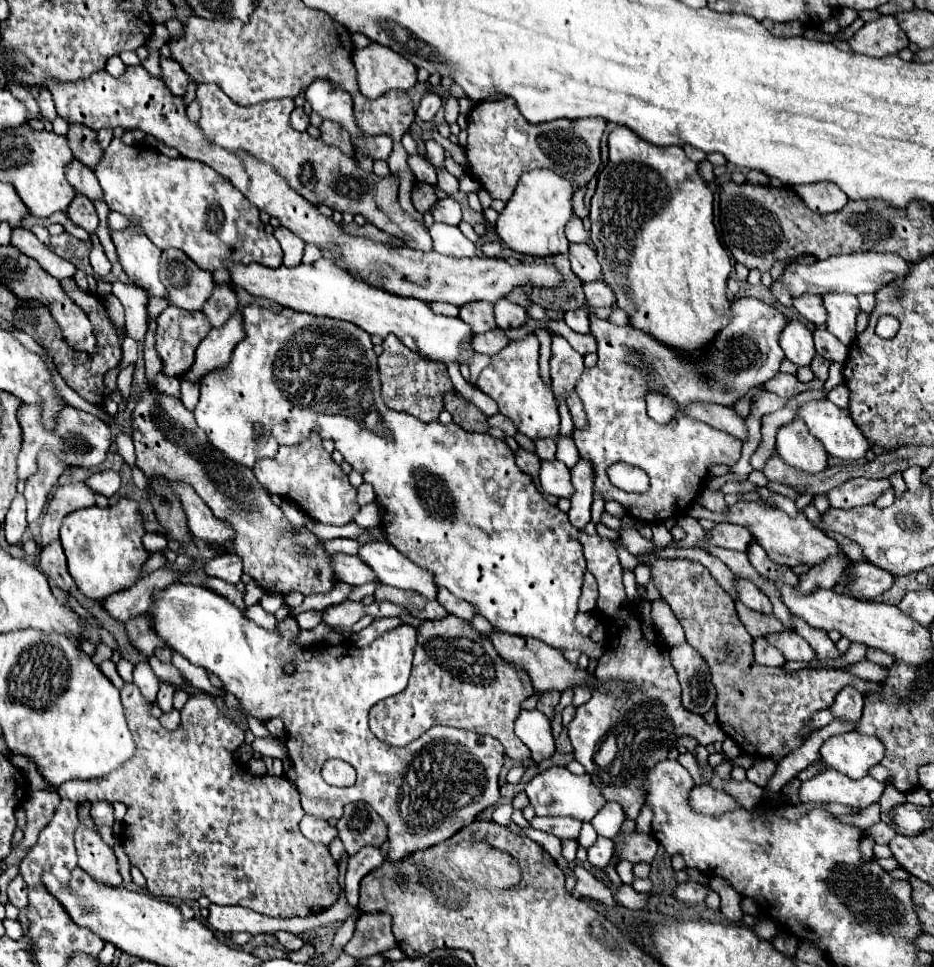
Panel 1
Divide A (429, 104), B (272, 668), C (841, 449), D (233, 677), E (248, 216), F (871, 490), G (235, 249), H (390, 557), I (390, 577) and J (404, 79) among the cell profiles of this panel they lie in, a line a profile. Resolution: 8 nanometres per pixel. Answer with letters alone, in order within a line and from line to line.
A
B D
C
E G
F
H I
J

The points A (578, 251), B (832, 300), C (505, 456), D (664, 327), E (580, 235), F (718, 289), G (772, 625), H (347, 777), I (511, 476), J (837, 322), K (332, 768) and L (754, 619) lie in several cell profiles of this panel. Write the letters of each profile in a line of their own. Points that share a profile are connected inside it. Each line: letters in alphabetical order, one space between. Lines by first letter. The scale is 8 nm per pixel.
A
B J
C I
D F
E
G L
H K

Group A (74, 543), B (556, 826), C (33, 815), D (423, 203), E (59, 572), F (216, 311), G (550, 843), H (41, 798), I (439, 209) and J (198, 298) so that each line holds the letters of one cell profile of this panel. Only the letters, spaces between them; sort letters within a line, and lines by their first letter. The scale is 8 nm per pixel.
A
B
C H
D
E
F
G
I
J

